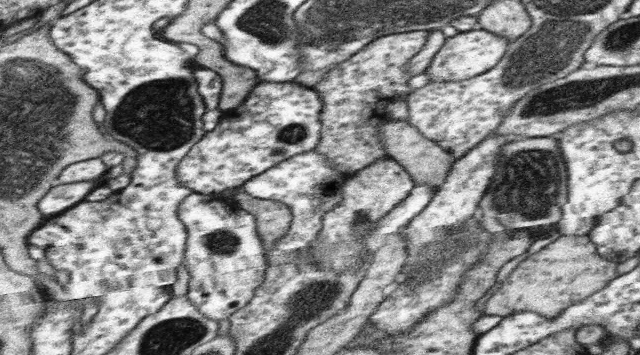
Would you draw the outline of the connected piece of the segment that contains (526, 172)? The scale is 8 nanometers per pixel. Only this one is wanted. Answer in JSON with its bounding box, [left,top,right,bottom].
[479,136,566,233]

